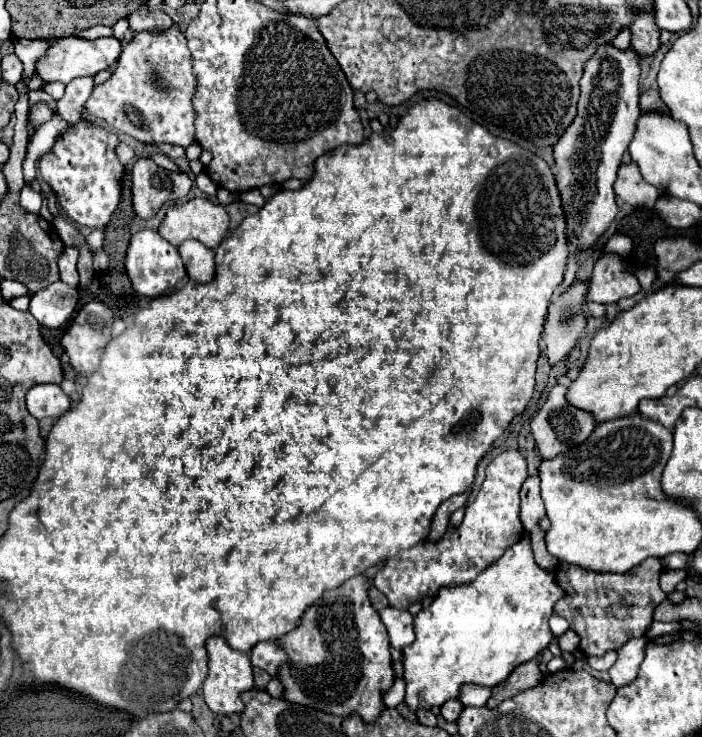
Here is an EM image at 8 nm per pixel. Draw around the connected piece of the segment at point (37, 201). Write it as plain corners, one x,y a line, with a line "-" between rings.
25,186
25,188
21,190
21,200
19,200
19,204
21,204
27,212
35,214
35,212
39,212
39,208
41,208
41,204
43,204
43,198
41,198
41,194
35,192
31,186

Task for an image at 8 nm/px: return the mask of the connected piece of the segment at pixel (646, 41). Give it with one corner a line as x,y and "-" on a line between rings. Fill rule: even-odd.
641,12
633,18
631,26
631,48
637,52
637,56
641,58
647,58
647,56
653,56
659,48
659,28
655,24
655,16
653,14
647,14
647,12

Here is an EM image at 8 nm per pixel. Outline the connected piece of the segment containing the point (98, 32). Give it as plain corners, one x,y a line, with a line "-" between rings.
93,26
93,28
87,28
79,34
75,34
77,38
85,38
85,40
95,40
95,38
101,38
101,36
111,36
111,28
109,26

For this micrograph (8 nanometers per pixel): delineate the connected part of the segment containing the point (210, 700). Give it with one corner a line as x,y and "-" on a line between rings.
211,636
207,640
207,652
209,652
209,676
203,682
205,704
213,714
223,714
223,716
241,714
243,712
241,692
253,688
253,668
251,668
249,656
229,648
225,638
221,636

